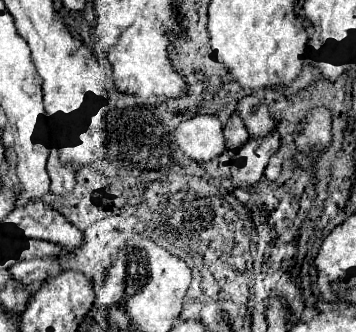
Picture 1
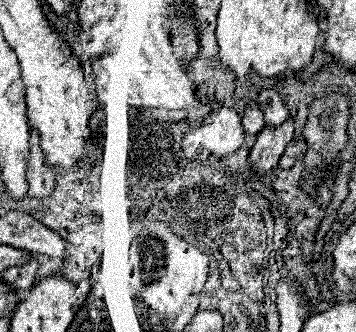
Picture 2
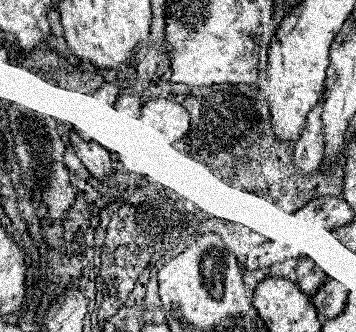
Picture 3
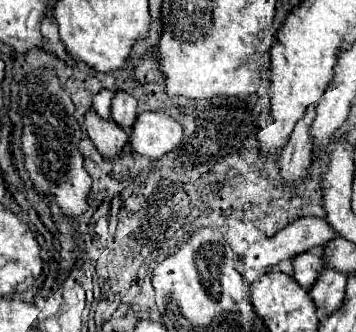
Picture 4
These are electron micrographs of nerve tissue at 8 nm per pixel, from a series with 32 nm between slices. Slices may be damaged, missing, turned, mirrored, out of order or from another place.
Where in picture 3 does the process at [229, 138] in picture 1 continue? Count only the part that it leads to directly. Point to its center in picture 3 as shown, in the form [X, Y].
[127, 107]

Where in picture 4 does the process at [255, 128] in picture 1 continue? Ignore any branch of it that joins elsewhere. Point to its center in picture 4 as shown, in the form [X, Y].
[101, 102]

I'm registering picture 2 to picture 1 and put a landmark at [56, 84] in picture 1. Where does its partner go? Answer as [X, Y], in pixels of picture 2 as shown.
[42, 92]

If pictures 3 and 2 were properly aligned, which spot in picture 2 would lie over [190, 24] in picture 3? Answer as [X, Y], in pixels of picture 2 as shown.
[180, 45]

